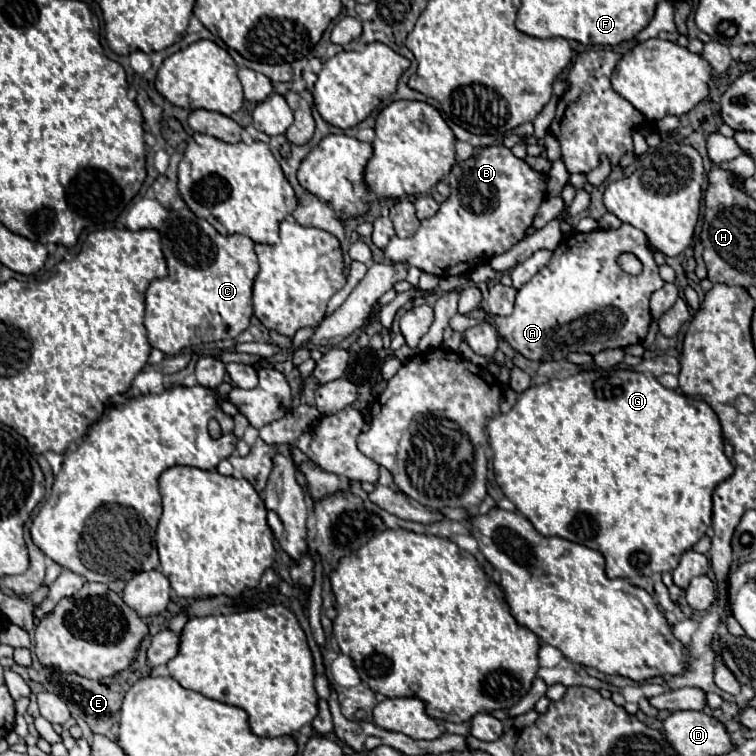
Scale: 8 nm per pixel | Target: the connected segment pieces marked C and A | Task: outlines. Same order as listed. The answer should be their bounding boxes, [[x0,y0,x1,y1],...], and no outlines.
[[145,207,259,355],[495,223,663,361]]

